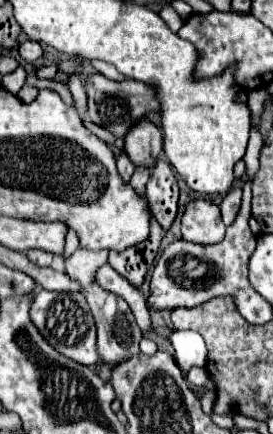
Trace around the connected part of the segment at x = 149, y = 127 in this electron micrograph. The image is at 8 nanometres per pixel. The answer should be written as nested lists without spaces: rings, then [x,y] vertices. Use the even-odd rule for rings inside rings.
[[[142,117],[138,125],[128,129],[124,147],[134,165],[146,165],[150,169],[162,153],[162,131],[148,117]]]

